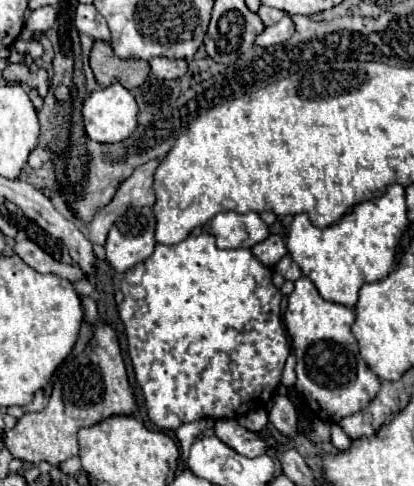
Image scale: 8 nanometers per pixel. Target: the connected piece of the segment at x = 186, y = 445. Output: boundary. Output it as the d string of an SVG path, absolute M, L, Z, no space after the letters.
M203 418L192 423L183 424L175 431L179 442L182 460L186 461L189 457L190 449L197 437L207 428L213 428L215 420Z

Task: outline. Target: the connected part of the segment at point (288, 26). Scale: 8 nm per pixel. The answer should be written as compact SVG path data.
M284 16L278 24L264 28L264 32L260 36L256 36L256 44L262 46L262 48L274 46L274 44L288 40L292 34L294 34L294 24L292 24L290 16Z

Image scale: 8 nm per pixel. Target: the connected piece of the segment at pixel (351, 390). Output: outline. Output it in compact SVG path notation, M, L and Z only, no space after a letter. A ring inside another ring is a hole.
M298 278L294 282L294 292L288 296L284 324L292 338L296 356L296 390L302 392L322 420L338 422L344 416L360 412L380 390L378 376L368 368L358 352L358 342L350 332L352 322L354 310L350 306L324 300L308 278Z

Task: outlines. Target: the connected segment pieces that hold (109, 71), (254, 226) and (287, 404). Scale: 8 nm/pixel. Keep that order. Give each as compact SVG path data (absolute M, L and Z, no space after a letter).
M96 40L94 48L90 52L90 66L94 70L94 76L102 88L106 88L112 82L124 84L124 88L134 88L144 84L144 80L150 74L150 66L144 60L122 60L118 58L110 44L104 40Z
M256 212L216 214L212 218L210 230L220 248L252 248L268 236L268 226Z
M276 396L274 398L274 406L268 412L272 426L284 434L286 438L294 438L300 434L298 430L298 418L296 418L296 408L294 404L288 400L288 396Z

